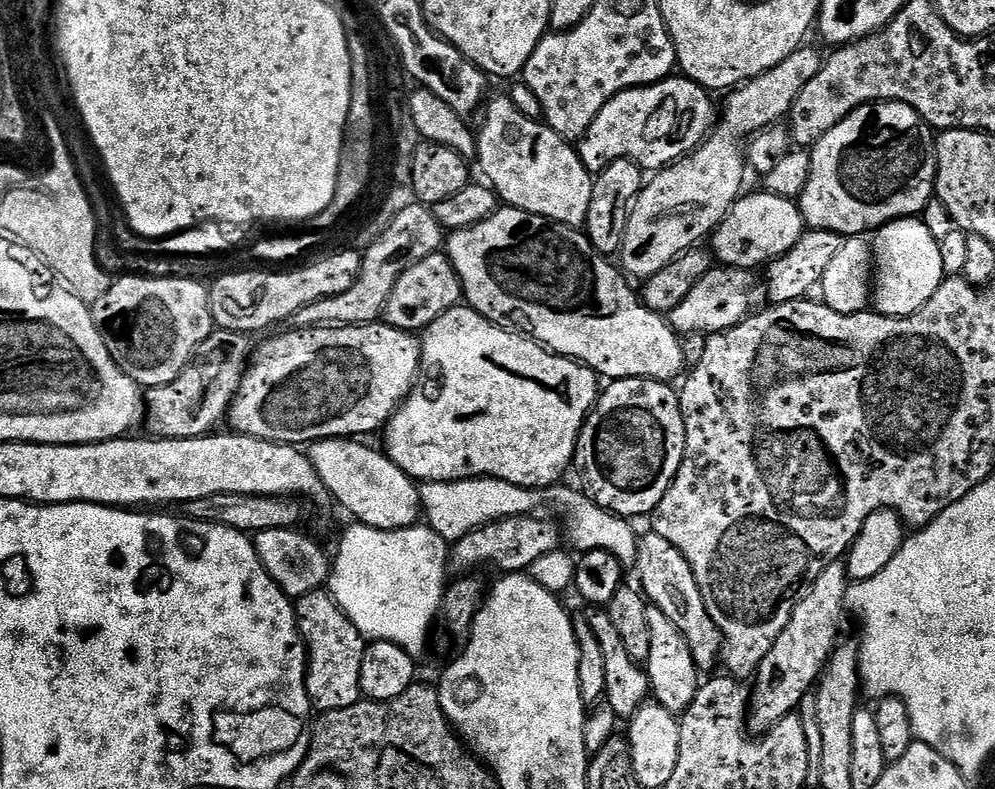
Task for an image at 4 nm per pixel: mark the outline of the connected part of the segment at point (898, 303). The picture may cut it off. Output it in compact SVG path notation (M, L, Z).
M923 219L891 220L890 223L876 229L871 245L874 257L874 287L871 303L875 311L882 316L909 316L922 310L922 306L926 306L926 302L934 298L934 290L938 290L938 286L946 279L940 241L934 238L934 234L930 234L930 230L926 230Z

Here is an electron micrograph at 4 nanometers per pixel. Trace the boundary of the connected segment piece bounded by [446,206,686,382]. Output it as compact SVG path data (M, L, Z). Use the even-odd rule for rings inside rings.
M507 206L497 207L496 212L490 218L478 222L469 228L455 229L447 237L446 255L454 266L454 270L460 279L463 299L467 307L473 308L478 314L482 314L497 328L505 328L508 332L518 332L533 340L538 344L543 344L545 348L553 351L558 356L566 356L569 360L579 360L586 367L592 369L597 377L608 376L609 381L629 380L638 378L639 380L662 380L665 382L675 381L675 376L680 371L685 371L686 365L682 358L682 340L672 331L667 319L657 312L650 311L641 297L627 284L629 281L622 275L621 269L609 257L599 255L592 241L588 239L583 231L575 228L568 228L564 224L556 224L553 220L547 220L541 216L532 216L528 212L523 212L517 208Z

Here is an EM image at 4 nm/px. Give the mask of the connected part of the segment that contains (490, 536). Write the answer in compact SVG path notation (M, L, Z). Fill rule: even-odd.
M511 516L495 520L483 528L475 528L470 534L458 538L450 548L450 568L456 574L472 574L476 568L497 568L500 574L524 574L538 558L557 551L562 544L562 528L559 523L547 524L532 516Z

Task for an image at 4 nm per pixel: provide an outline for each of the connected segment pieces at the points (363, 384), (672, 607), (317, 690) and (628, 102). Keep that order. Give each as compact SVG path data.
M377 322L375 324L357 324L355 326L325 326L322 328L302 328L287 330L281 336L268 340L255 349L254 355L244 372L242 382L238 386L232 405L228 407L227 423L232 423L233 433L258 438L275 444L291 444L293 446L311 446L317 440L335 440L337 438L364 438L367 432L379 433L387 425L388 419L400 409L404 399L412 393L420 376L420 341L411 332L403 332L394 326Z
M648 530L645 536L643 533L639 537L636 546L635 571L640 572L639 587L649 605L662 610L662 614L666 614L666 618L670 618L670 622L678 626L690 646L690 654L694 654L697 669L704 674L711 673L711 668L721 663L726 645L714 618L710 618L706 610L706 602L702 598L702 590L698 590L694 570L690 570L690 562L686 562L684 555L674 546L670 546L666 538L659 536L655 530Z
M317 590L299 597L294 604L296 627L306 649L306 683L308 701L317 713L342 710L359 704L362 699L360 675L366 641L364 635L350 622L348 615L336 605L327 591Z
M673 74L658 84L646 84L642 88L627 88L620 92L590 122L586 134L578 141L580 161L593 174L606 170L610 162L632 160L649 173L655 174L662 168L676 163L688 153L696 151L708 139L718 120L718 108L712 105L709 89L696 84L683 74Z

